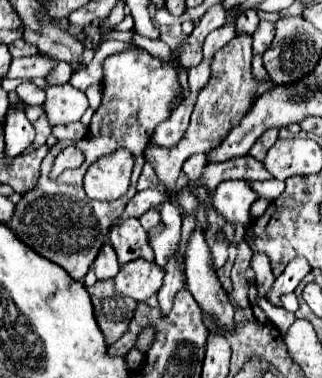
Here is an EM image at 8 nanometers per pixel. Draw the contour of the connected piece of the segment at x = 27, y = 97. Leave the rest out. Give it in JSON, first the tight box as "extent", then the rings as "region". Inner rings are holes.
{"extent":[16,82,46,106],"region":[[[22,82],[18,88],[16,88],[16,94],[20,96],[20,100],[24,100],[24,104],[28,104],[28,106],[34,106],[34,104],[42,104],[44,102],[44,96],[46,96],[46,92],[42,90],[42,88],[38,88],[38,86],[34,86],[34,84],[30,84],[30,82]]]}

